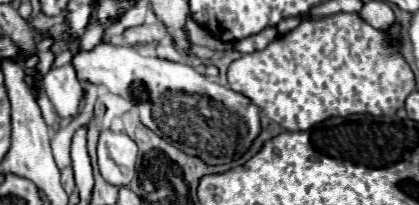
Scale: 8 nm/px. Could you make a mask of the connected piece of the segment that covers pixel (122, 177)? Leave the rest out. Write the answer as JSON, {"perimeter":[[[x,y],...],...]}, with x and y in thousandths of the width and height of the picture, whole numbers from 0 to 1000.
{"perimeter":[[[243,639],[239,688],[234,688],[234,824],[253,893],[263,893],[272,912],[301,912],[315,883],[315,863],[325,854],[325,824],[320,824],[325,756],[329,756],[329,717],[301,649]]]}

